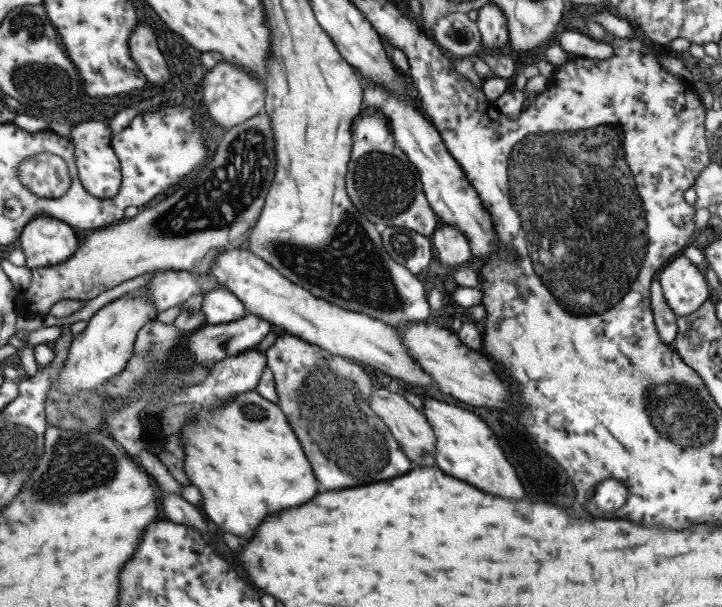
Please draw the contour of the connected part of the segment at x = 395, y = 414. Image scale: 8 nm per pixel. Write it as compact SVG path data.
M386 387L373 390L369 401L372 404L372 410L385 422L385 425L398 441L402 452L411 462L416 462L421 467L436 464L437 438L424 412L418 411L410 402L406 401L404 395L392 392Z

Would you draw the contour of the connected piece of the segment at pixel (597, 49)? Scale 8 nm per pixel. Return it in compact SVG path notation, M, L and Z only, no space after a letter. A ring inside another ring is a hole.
M566 30L556 41L566 53L591 59L604 60L610 58L615 51L612 45L590 38L580 30Z

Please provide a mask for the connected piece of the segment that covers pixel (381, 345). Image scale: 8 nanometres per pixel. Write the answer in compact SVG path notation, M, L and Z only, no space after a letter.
M231 248L219 254L211 264L210 273L217 278L219 286L232 291L242 301L247 313L282 327L288 334L332 354L360 360L392 378L431 390L432 394L441 391L427 372L421 369L418 361L410 356L394 327L312 296L311 292L290 282L281 272L248 249Z

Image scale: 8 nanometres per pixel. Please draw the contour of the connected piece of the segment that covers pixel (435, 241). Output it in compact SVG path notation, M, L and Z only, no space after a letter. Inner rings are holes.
M440 222L432 235L432 246L438 252L438 260L444 267L457 268L472 258L466 236L457 228Z

